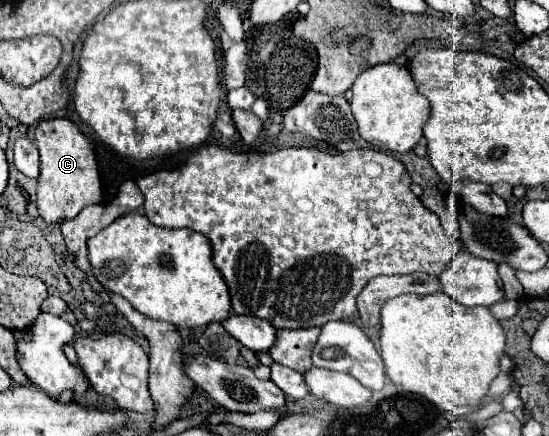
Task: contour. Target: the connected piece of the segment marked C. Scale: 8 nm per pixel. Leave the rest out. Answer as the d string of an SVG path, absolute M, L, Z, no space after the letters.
M46 119L36 127L36 145L40 151L40 177L36 205L44 221L56 223L72 219L86 205L102 201L100 171L90 139L68 119Z

